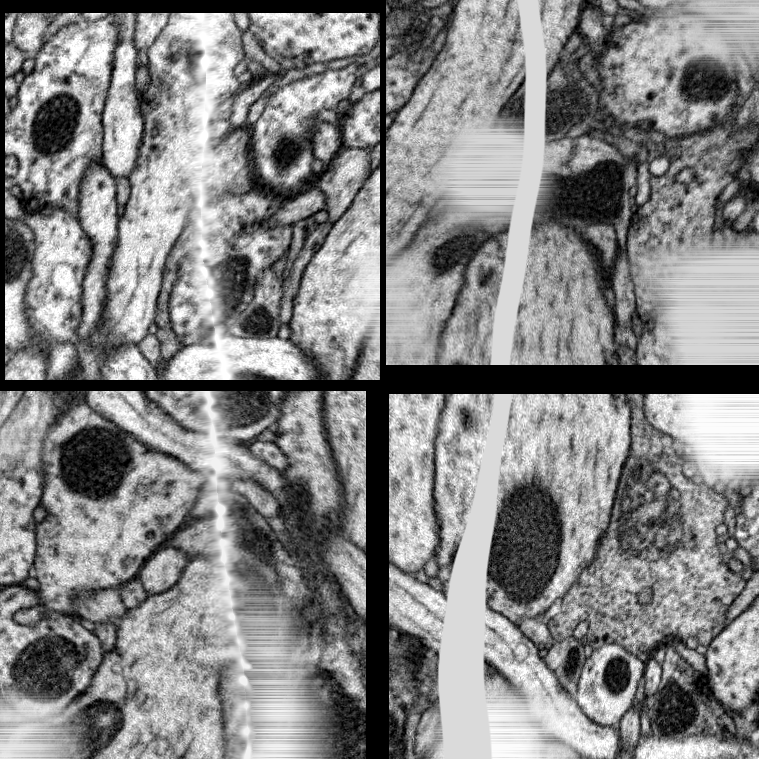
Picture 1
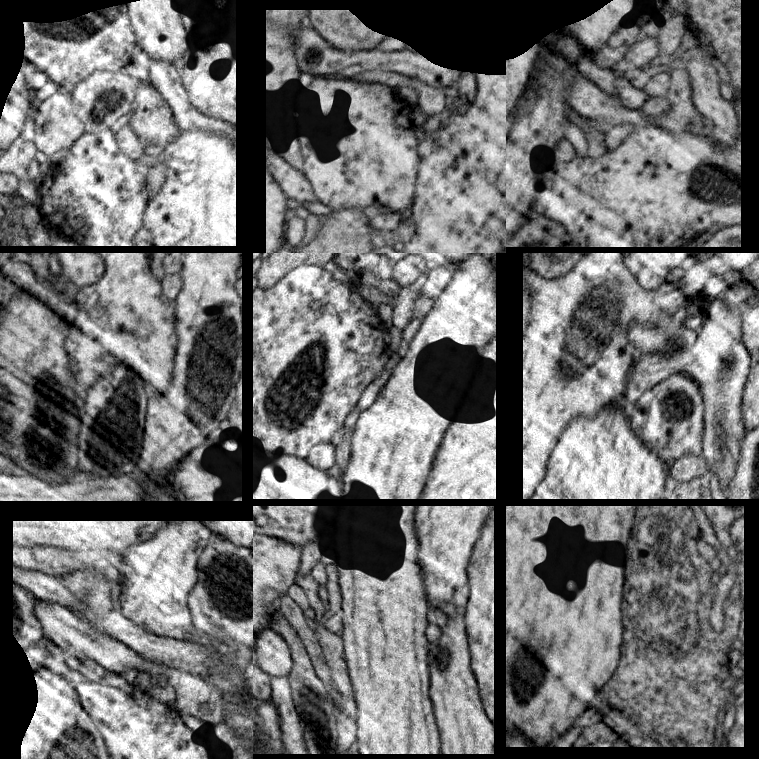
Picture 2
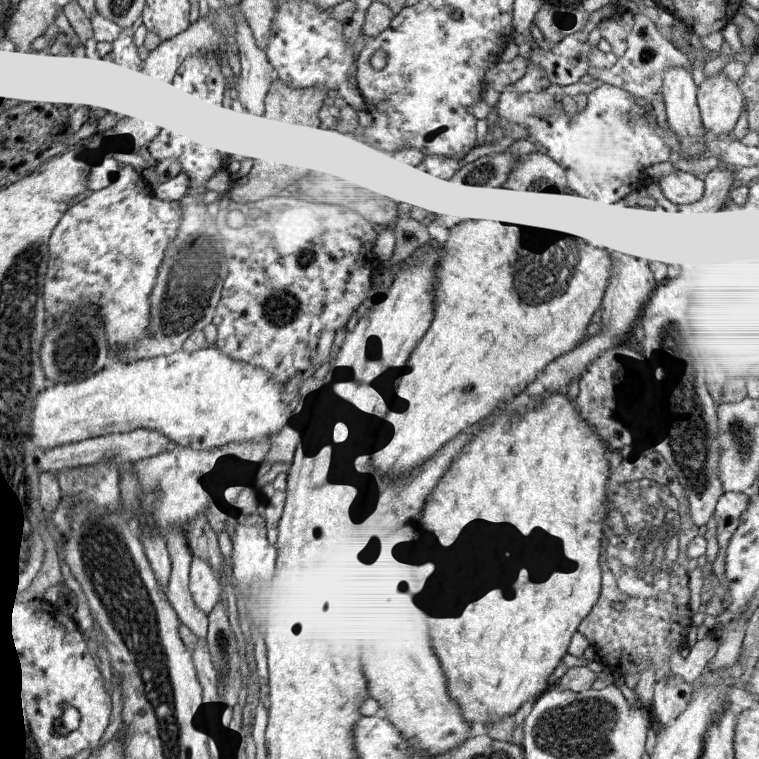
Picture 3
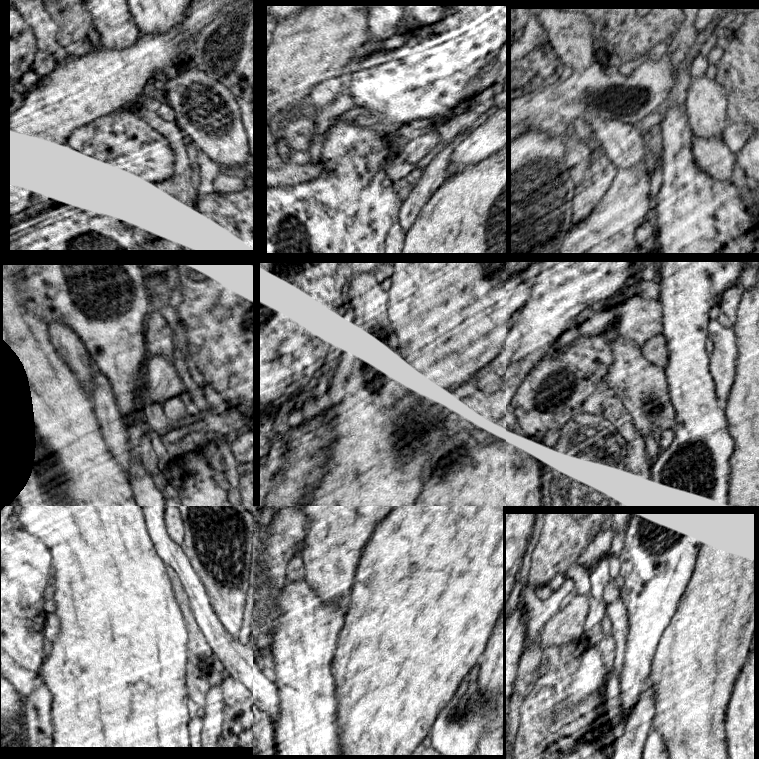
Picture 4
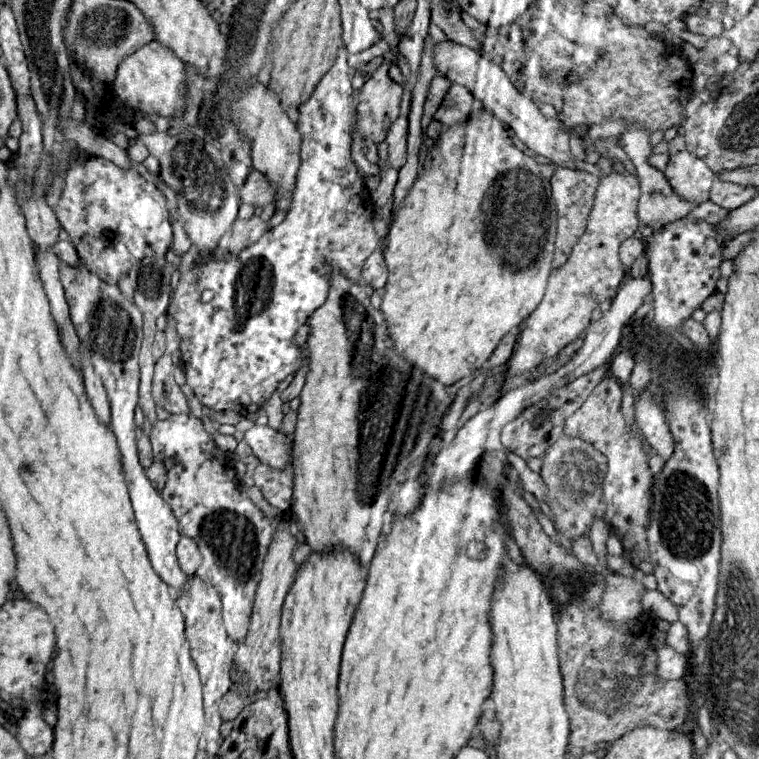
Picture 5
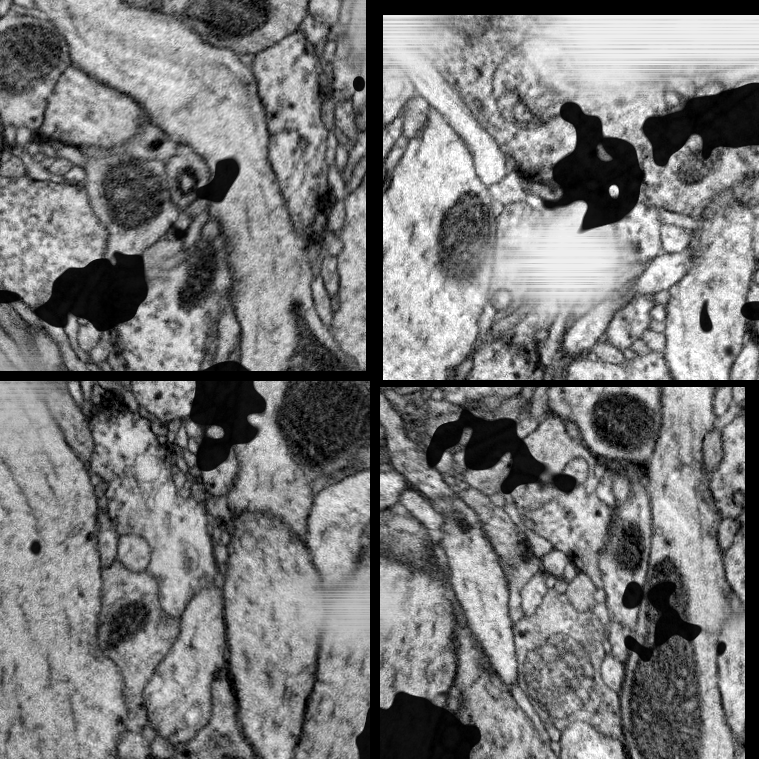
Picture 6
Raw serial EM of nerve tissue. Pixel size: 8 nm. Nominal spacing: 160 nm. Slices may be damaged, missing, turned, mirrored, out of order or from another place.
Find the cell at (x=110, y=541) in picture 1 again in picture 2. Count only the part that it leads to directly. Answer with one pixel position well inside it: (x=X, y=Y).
(x=252, y=597)

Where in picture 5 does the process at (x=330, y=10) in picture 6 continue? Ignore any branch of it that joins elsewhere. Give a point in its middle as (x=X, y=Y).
(x=358, y=34)

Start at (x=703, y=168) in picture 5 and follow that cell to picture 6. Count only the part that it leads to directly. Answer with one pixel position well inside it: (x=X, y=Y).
(x=638, y=228)

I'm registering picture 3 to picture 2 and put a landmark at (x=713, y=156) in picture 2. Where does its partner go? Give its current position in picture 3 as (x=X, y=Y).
(x=673, y=108)

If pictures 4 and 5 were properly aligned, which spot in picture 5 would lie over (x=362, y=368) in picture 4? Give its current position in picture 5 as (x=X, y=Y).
(x=346, y=367)

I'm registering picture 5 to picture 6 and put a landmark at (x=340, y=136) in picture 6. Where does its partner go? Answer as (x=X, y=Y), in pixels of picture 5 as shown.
(x=377, y=167)

